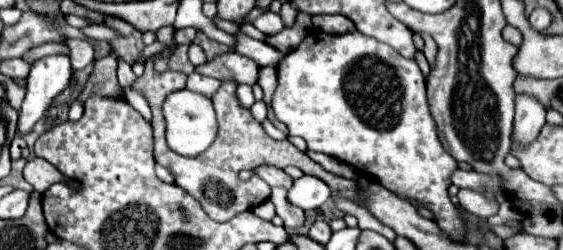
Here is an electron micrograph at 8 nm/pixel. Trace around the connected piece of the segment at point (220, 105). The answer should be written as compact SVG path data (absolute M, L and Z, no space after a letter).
M150 60L146 62L146 72L144 72L144 76L138 78L138 82L134 82L134 88L144 92L144 96L150 102L150 108L152 108L151 125L154 136L155 161L162 164L164 168L168 168L170 174L174 176L174 182L178 186L182 186L190 196L194 196L202 204L206 214L216 222L226 222L226 220L234 218L236 214L252 210L252 208L260 206L262 202L266 202L270 198L270 186L264 180L260 180L258 176L242 180L242 178L238 178L238 174L242 170L252 170L258 164L276 164L280 168L286 168L290 164L290 160L286 160L286 156L290 152L300 152L300 150L290 140L270 138L264 132L262 124L252 118L250 110L240 106L240 102L236 98L238 84L224 80L224 82L220 82L218 92L214 94L214 110L218 112L218 136L212 142L212 146L192 158L172 152L164 138L166 120L162 116L162 100L170 92L184 89L187 76L174 71L158 74L158 72L154 72L152 64L154 62L150 62Z

